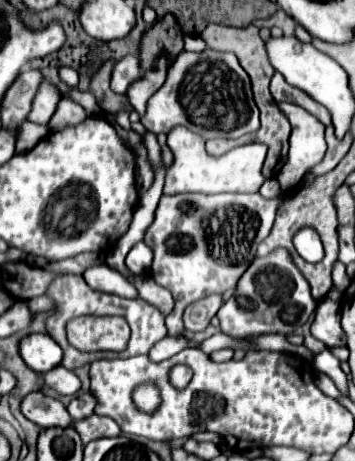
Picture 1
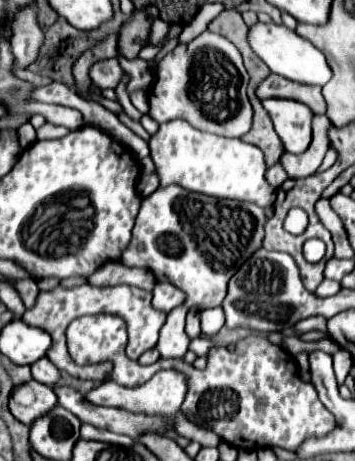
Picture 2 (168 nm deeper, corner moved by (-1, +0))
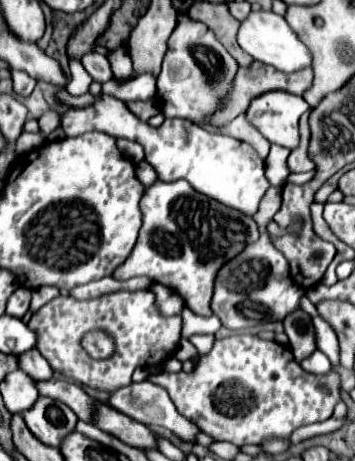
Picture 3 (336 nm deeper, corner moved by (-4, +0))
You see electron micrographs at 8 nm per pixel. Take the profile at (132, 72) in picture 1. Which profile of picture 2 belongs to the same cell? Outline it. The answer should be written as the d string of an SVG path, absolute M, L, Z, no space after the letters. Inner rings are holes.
M117 58L95 62L95 68L91 68L91 80L103 90L117 88L121 78L123 78L123 70L121 70Z

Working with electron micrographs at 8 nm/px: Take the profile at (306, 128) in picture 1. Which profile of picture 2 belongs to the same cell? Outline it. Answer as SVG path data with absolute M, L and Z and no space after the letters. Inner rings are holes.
M283 98L263 100L263 106L271 114L273 126L279 138L283 140L285 150L291 154L303 154L313 140L313 132L311 132L313 112L301 102L283 100Z

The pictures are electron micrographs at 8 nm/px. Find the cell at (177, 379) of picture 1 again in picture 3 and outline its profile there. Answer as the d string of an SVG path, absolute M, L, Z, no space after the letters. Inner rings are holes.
M148 380L116 390L110 404L146 426L164 426L186 442L194 442L194 436L200 432L198 426L178 414L174 402L168 398L166 388Z

